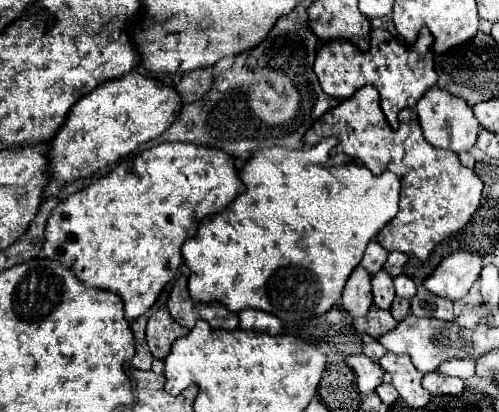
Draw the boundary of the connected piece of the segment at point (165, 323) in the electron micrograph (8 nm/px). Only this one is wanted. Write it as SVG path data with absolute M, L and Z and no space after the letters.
M160 307L154 315L150 315L146 327L146 341L154 359L164 359L170 353L172 343L186 333L188 329L176 323L166 307Z

